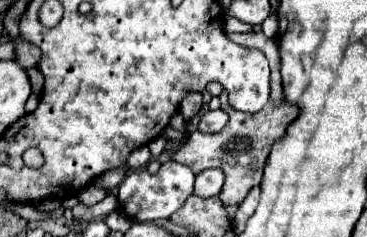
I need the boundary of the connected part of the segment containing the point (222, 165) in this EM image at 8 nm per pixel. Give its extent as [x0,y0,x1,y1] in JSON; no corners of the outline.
[173,32,297,206]

